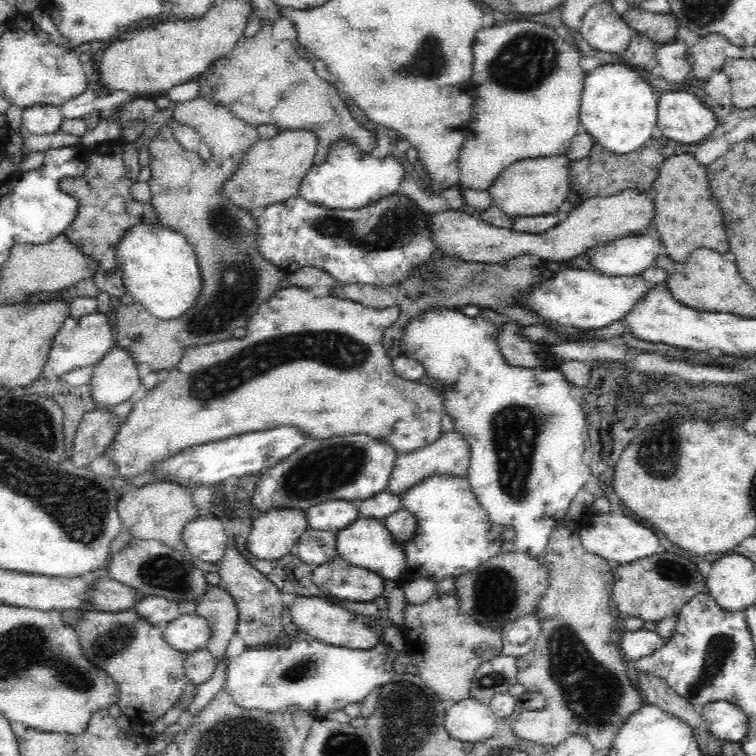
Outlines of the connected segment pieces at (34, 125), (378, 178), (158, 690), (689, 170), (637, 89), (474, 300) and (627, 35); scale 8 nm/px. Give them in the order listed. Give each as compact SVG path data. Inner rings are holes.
M32 105L23 110L21 127L33 135L54 135L64 119L59 106Z
M339 141L328 150L326 162L313 165L303 176L299 195L309 203L322 205L329 209L364 208L382 196L392 194L404 179L404 168L396 156L389 154L378 158L372 153L354 147L350 141Z
M96 611L86 612L74 626L79 638L82 652L88 661L97 669L108 673L110 680L118 685L118 706L122 714L140 719L142 722L154 722L160 716L164 716L174 702L184 692L184 686L188 684L188 677L185 673L185 660L187 659L179 650L174 650L163 638L162 630L153 624L138 617L138 612Z
M692 154L670 155L660 165L658 176L651 187L656 190L655 206L656 236L675 263L685 263L690 253L697 248L710 248L720 254L728 252L728 239L722 222L722 209L710 198L707 167L700 164Z
M604 64L587 73L581 92L579 119L582 129L604 149L616 154L634 152L650 140L652 131L656 129L656 98L648 81L644 82L632 68L624 68L620 64Z
M437 251L432 256L432 260L428 264L420 264L418 268L414 268L414 274L410 278L406 278L404 282L393 284L392 286L372 286L370 284L362 284L354 282L354 284L342 285L333 296L341 299L348 299L354 302L362 303L362 306L370 306L373 308L388 308L392 305L398 307L400 316L398 320L391 324L382 338L382 347L386 350L386 355L390 359L397 358L403 354L401 350L401 339L403 331L406 329L407 323L412 318L416 318L422 312L436 309L437 307L454 307L461 308L463 306L478 306L483 309L492 309L499 312L503 317L508 314L512 323L516 323L521 327L530 326L530 324L542 324L542 319L537 315L536 310L530 310L528 303L524 301L524 296L533 289L534 285L540 285L541 282L549 281L553 277L554 272L546 270L546 266L550 263L542 260L532 254L524 254L516 256L516 258L507 259L506 262L466 262L458 257L448 256ZM430 270L436 270L445 281L430 282ZM486 272L487 278L483 283L472 283L472 275Z
M609 1L596 4L586 11L581 30L584 42L608 54L625 52L631 42L631 28L617 15Z

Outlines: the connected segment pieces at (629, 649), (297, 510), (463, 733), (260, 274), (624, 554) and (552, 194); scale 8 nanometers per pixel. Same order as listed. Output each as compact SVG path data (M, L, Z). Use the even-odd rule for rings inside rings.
M640 629L622 632L621 642L618 647L631 662L650 656L655 650L662 648L666 639L662 638L655 630Z
M301 507L268 510L253 519L245 540L247 551L260 560L280 560L296 546L306 529Z
M468 698L447 708L443 726L452 738L477 743L496 734L498 721L488 704Z
M200 96L191 101L178 102L173 107L173 116L166 120L158 130L158 134L154 134L154 138L150 138L148 146L151 170L148 184L151 191L151 205L163 226L183 234L193 246L201 274L201 293L193 304L194 308L190 307L182 316L167 321L153 317L144 305L134 302L127 305L121 304L111 313L116 347L130 353L134 363L141 369L159 374L177 368L182 361L183 352L188 347L233 339L234 330L240 326L246 327L248 318L256 312L256 309L275 291L282 288L281 282L286 275L280 267L266 261L262 258L262 253L258 252L258 245L255 244L256 213L232 204L232 201L226 200L226 197L222 197L222 193L219 192L222 190L220 186L230 178L232 172L238 170L238 164L242 162L242 156L246 154L246 150L259 142L261 137L256 127L235 117L230 109L220 107L217 103ZM178 123L192 127L210 147L211 155L208 162L200 160L198 153L191 153L179 145L173 131L173 126Z
M604 513L602 516L594 515L594 517L579 531L582 546L589 551L590 554L597 554L600 558L608 560L611 564L622 565L634 562L638 559L646 558L656 552L658 548L658 538L644 528L640 521L630 520L622 514Z
M564 154L544 158L526 158L507 166L488 188L493 204L511 217L537 217L556 214L558 206L569 195L568 166L571 160Z

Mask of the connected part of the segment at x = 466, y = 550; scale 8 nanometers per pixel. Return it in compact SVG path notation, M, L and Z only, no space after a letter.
M432 475L431 478L423 479L423 482L416 483L410 487L410 490L406 490L402 494L401 502L402 508L416 517L414 536L408 542L401 542L402 550L405 551L405 566L408 568L405 576L400 578L401 586L412 582L414 578L428 578L436 583L450 576L457 579L458 576L478 568L492 556L498 556L501 553L500 546L503 540L500 536L505 527L494 524L489 519L486 510L478 504L467 476Z

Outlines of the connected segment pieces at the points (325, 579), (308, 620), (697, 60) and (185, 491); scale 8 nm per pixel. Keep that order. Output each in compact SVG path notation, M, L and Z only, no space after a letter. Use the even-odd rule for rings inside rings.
M338 556L313 570L314 584L334 598L370 602L382 595L384 578L374 571L352 566Z
M299 596L288 607L294 626L297 626L298 630L305 630L306 634L316 638L318 642L330 646L353 647L354 650L370 650L382 642L382 631L378 632L372 626L358 622L349 610L336 606L324 598Z
M705 34L699 36L697 43L688 48L688 59L691 64L693 80L704 80L710 74L720 72L727 59L724 50L729 46L729 40L721 34Z
M161 480L126 492L119 497L117 507L122 528L130 532L134 543L140 540L158 540L183 553L186 551L182 540L184 526L199 516L198 507L192 501L192 491L188 486Z

